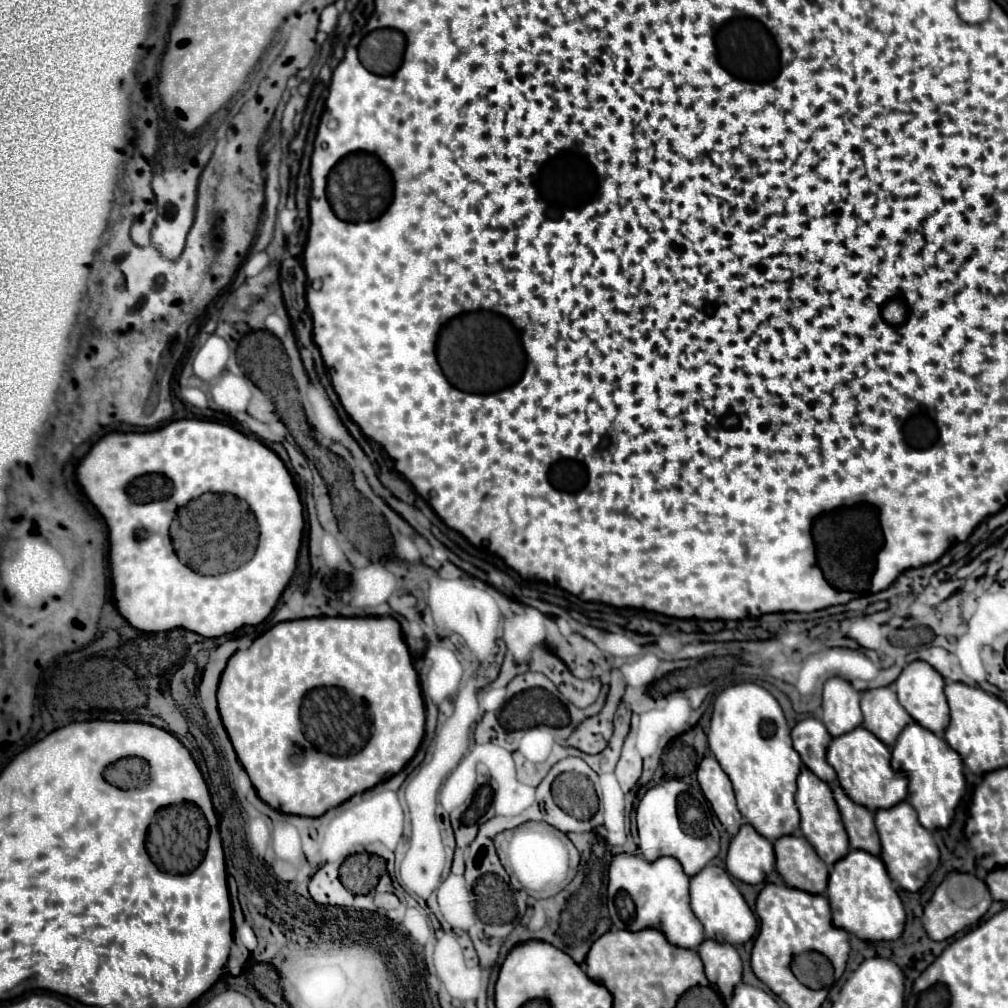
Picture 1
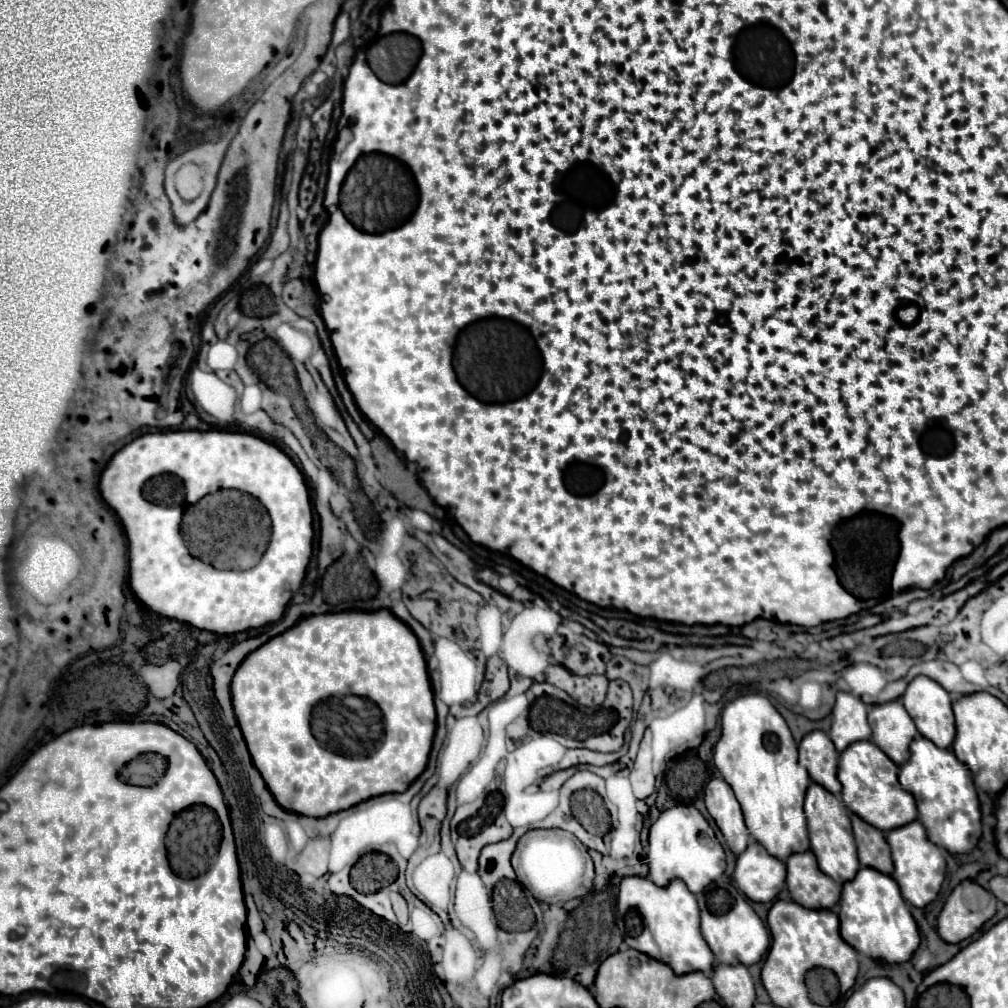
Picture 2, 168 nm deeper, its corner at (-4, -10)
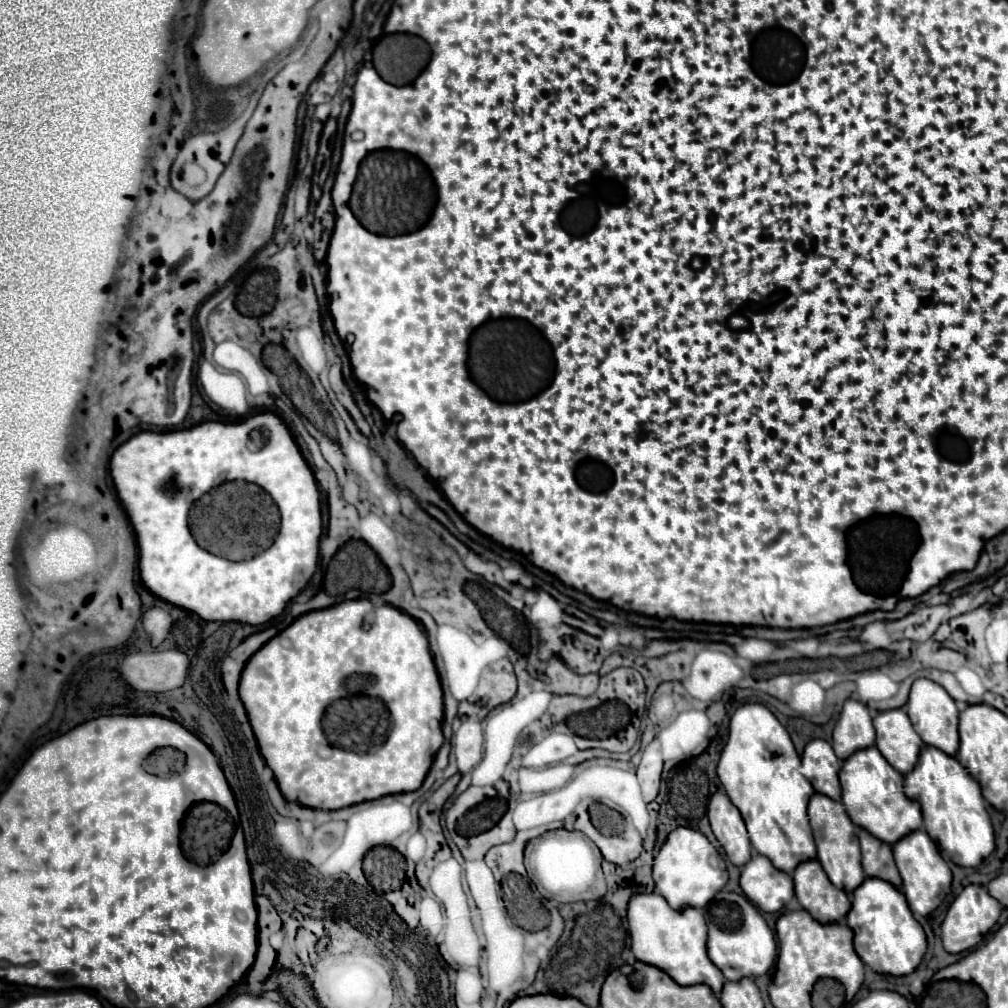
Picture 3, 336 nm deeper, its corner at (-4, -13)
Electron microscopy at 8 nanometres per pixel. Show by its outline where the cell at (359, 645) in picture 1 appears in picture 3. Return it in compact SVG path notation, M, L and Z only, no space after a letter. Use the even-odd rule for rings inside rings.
M369 599L341 601L339 605L301 615L247 661L239 695L245 703L261 755L273 769L281 793L287 801L313 809L343 809L383 795L415 791L421 787L435 753L443 745L443 689L425 629L401 609L393 605L373 605ZM355 693L377 695L393 715L393 731L389 731L385 747L379 747L375 753L358 754L329 747L325 735L321 735L321 711L325 711L331 701Z

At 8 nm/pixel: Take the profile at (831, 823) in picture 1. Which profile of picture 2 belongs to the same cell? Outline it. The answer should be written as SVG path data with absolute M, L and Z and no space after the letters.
M811 782L805 796L805 816L807 816L811 850L817 856L819 868L839 884L853 880L853 876L859 870L859 860L857 860L857 848L855 848L849 812L845 804L837 796L833 796L829 790L825 790L821 784Z

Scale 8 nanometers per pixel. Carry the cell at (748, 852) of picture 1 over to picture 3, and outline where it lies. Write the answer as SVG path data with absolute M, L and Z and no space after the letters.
M755 855L741 869L739 883L749 901L767 913L781 911L795 897L793 877L775 869L763 855Z

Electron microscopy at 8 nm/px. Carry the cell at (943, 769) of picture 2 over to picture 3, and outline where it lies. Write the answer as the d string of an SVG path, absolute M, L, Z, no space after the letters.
M925 747L915 769L905 775L905 795L921 805L925 831L955 865L977 867L993 853L995 833L979 783L955 757L945 755L937 747Z

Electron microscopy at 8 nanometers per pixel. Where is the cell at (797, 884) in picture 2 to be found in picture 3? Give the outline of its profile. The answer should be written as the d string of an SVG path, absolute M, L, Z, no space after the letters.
M811 859L801 863L795 873L795 895L805 911L813 915L819 923L839 923L849 913L851 901L845 891L833 887L825 871L821 871L819 861Z

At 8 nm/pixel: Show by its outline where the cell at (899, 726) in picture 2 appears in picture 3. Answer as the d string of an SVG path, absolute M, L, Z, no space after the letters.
M903 709L883 711L873 719L877 729L875 747L885 755L891 767L899 773L909 773L917 765L917 755L923 747L921 737L915 733Z

